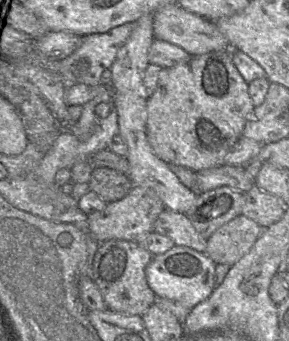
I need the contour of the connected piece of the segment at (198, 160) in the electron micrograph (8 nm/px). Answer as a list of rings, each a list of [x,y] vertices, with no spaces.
[[[233,48],[192,56],[189,61],[162,68],[158,85],[147,99],[147,136],[156,153],[168,165],[178,165],[196,173],[224,164],[230,149],[242,137],[255,106],[248,93],[249,84],[232,62]]]

